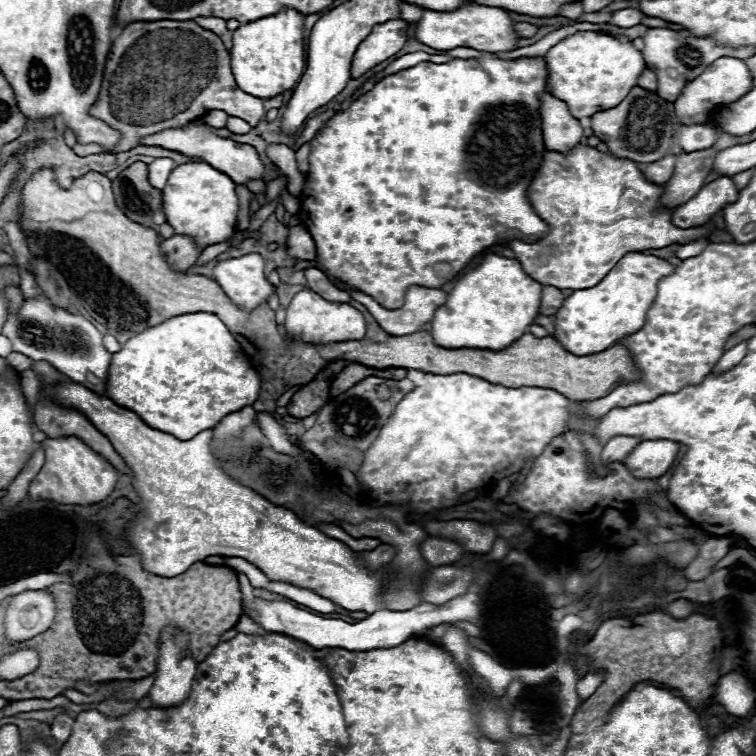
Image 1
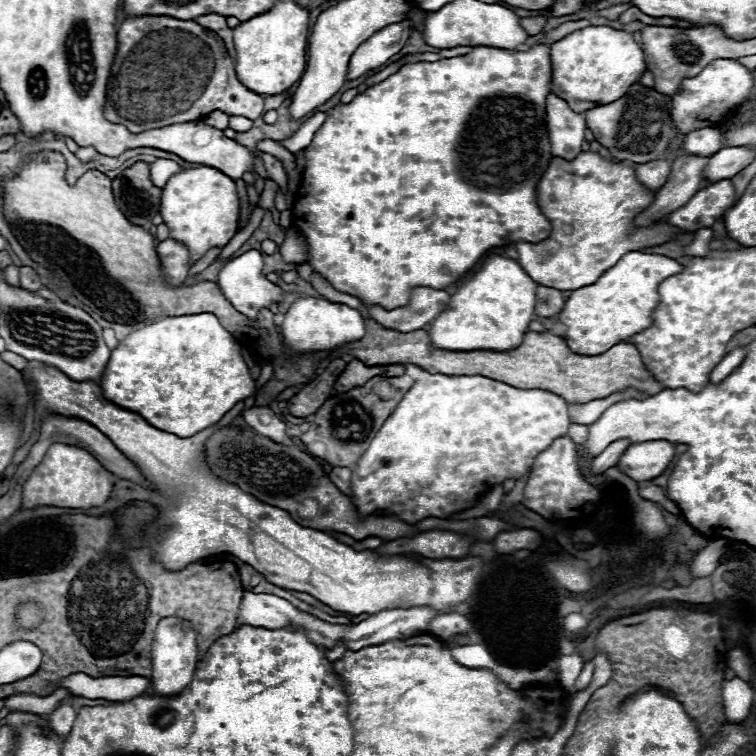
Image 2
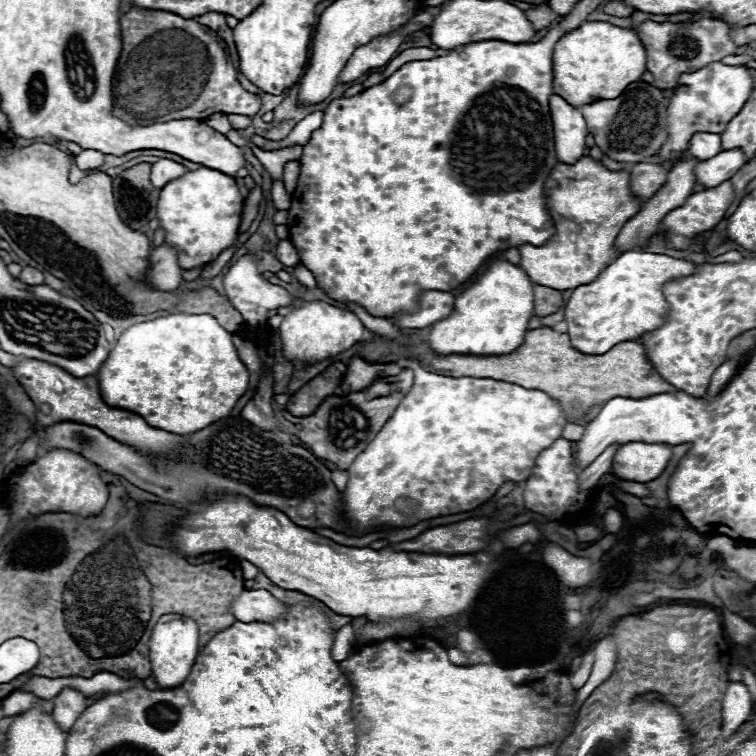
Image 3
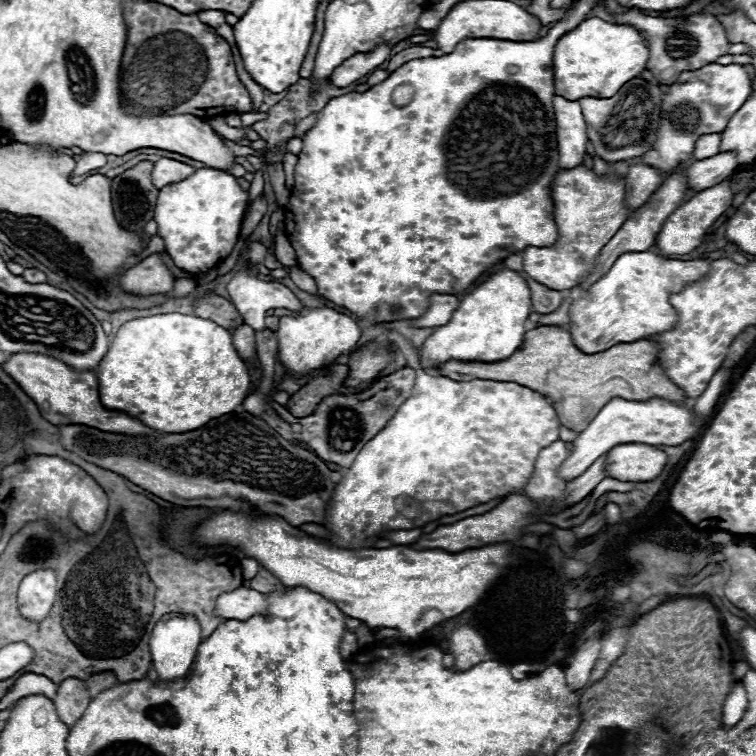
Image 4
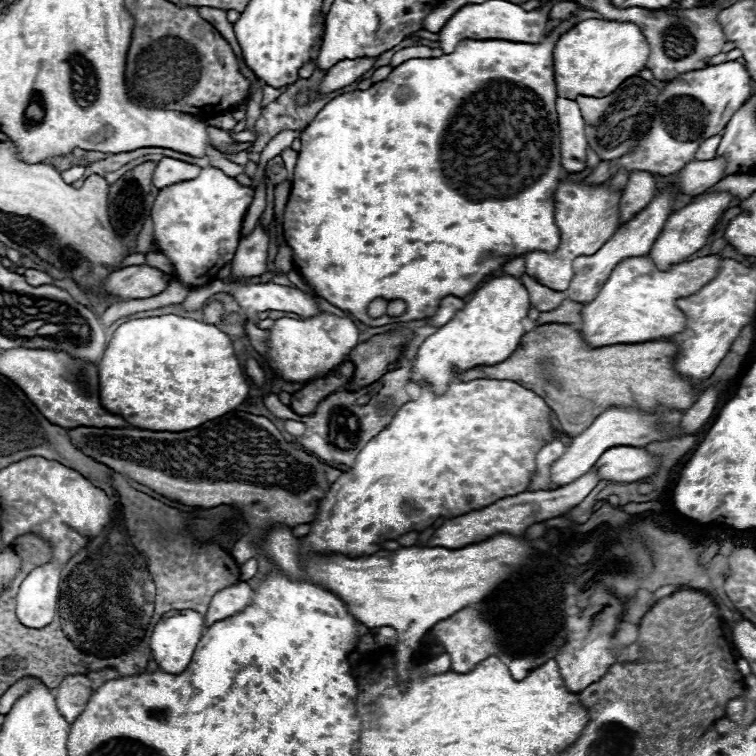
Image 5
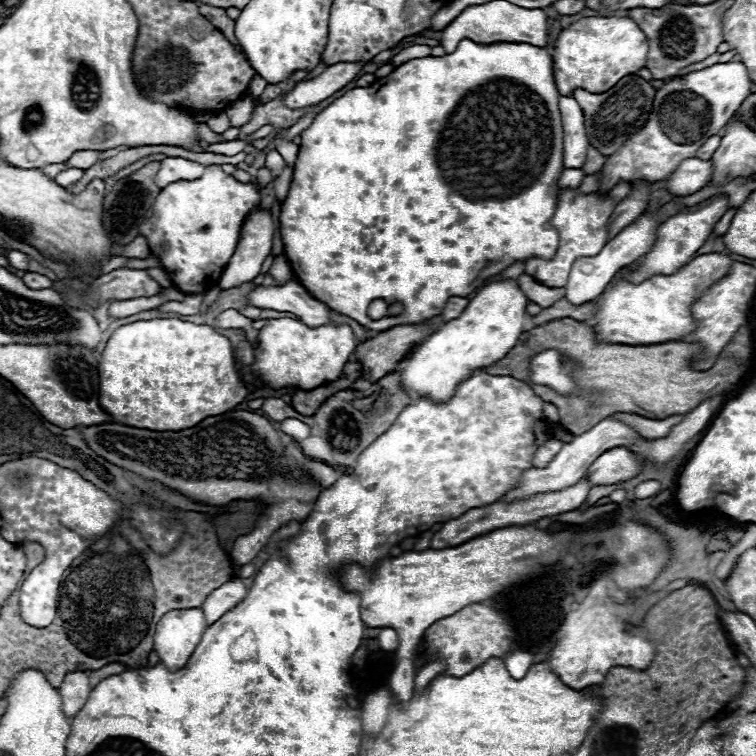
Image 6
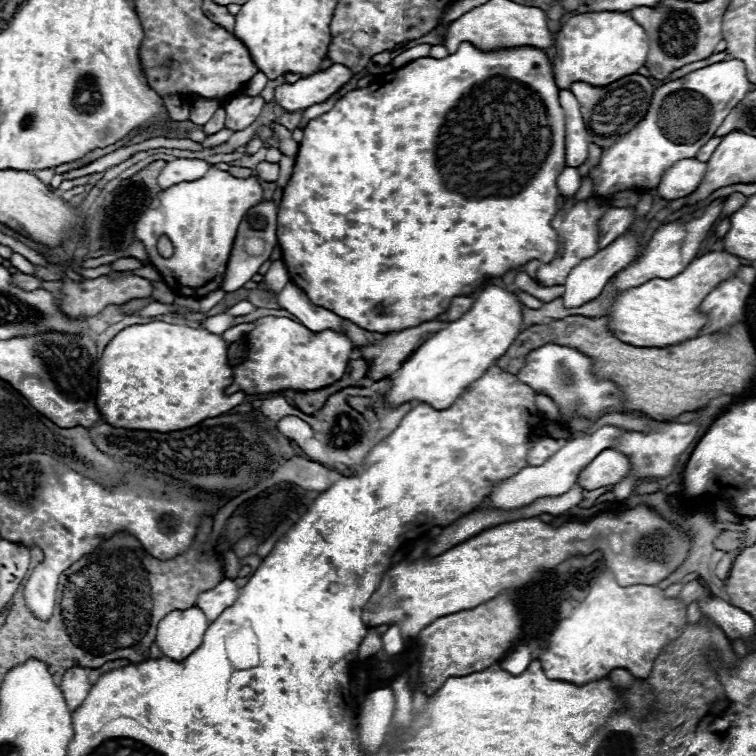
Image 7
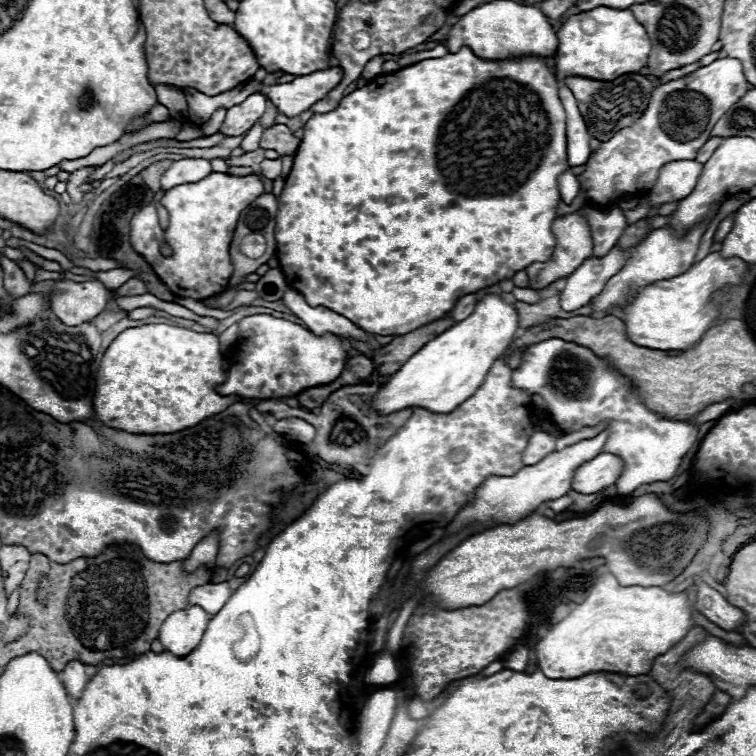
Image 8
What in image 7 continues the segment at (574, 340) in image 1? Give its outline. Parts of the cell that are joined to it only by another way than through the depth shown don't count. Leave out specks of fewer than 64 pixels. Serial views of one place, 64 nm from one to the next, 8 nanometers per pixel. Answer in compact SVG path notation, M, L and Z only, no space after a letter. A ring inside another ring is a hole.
M708 252L700 258L696 258L684 272L680 272L674 278L668 278L668 280L654 278L638 288L630 288L612 300L612 308L608 310L610 328L620 340L628 340L628 344L636 344L636 346L644 346L644 348L664 348L664 346L672 346L672 344L684 344L684 342L696 338L698 332L708 322L708 316L704 316L704 312L700 312L700 304L702 304L704 296L708 296L708 292L712 292L712 288L716 288L716 284L736 276L740 266L742 266L740 260L732 254Z

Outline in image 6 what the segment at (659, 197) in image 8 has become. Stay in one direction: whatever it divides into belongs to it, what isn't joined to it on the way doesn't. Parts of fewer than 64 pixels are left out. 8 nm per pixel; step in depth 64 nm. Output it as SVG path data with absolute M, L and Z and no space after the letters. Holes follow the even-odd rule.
M688 158L666 178L666 192L674 196L690 196L702 190L712 176L712 162Z

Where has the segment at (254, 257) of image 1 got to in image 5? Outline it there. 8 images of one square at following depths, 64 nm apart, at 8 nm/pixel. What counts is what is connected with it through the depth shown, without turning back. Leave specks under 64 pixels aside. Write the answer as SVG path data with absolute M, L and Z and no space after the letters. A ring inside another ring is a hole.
M234 282L234 284L226 284L224 290L230 292L238 300L246 318L252 320L254 324L260 320L256 314L264 312L264 310L294 312L302 318L312 318L322 312L318 308L314 296L296 286Z

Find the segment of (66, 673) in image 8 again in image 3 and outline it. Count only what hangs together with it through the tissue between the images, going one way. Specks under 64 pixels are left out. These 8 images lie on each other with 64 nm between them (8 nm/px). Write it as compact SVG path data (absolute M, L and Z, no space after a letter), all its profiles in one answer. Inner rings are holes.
M68 686L62 688L62 692L56 696L56 702L54 702L54 720L64 730L70 730L76 718L80 716L80 712L84 712L86 700L88 698L76 688L68 688Z

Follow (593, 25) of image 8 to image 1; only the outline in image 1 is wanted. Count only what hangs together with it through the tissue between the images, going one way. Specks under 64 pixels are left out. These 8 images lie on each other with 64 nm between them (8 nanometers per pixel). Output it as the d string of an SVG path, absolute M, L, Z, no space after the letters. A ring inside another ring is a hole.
M588 30L576 32L546 52L548 64L548 92L564 100L574 118L588 118L598 110L614 108L624 100L638 76L646 70L642 52L634 48L626 36L610 36Z

